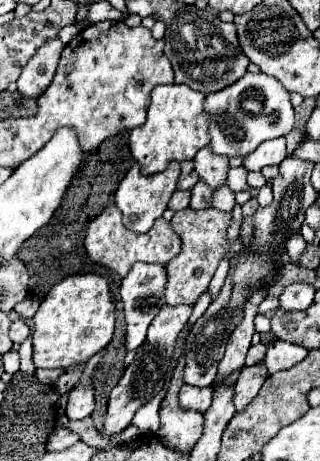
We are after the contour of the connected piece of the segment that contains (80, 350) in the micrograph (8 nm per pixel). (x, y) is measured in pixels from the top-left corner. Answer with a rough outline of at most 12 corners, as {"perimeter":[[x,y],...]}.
{"perimeter":[[70,275],[34,321],[34,365],[72,367],[114,333],[108,279]]}

